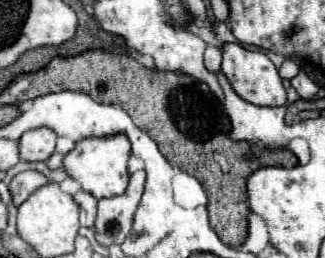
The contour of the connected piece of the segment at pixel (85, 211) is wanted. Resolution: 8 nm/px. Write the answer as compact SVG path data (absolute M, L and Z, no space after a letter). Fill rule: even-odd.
M76 193L74 201L80 205L80 225L82 227L94 227L96 221L96 197L92 197L90 193Z

